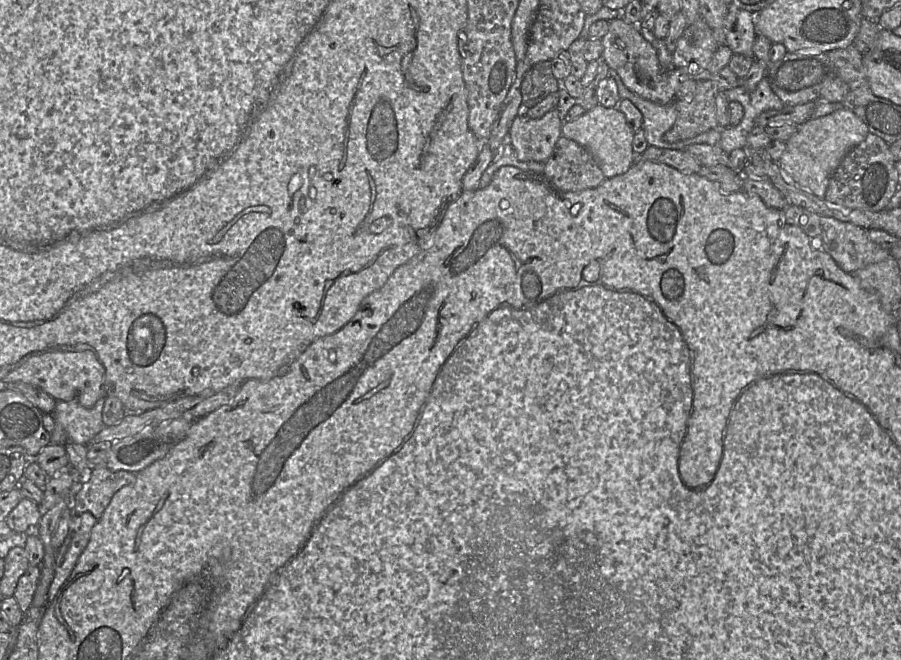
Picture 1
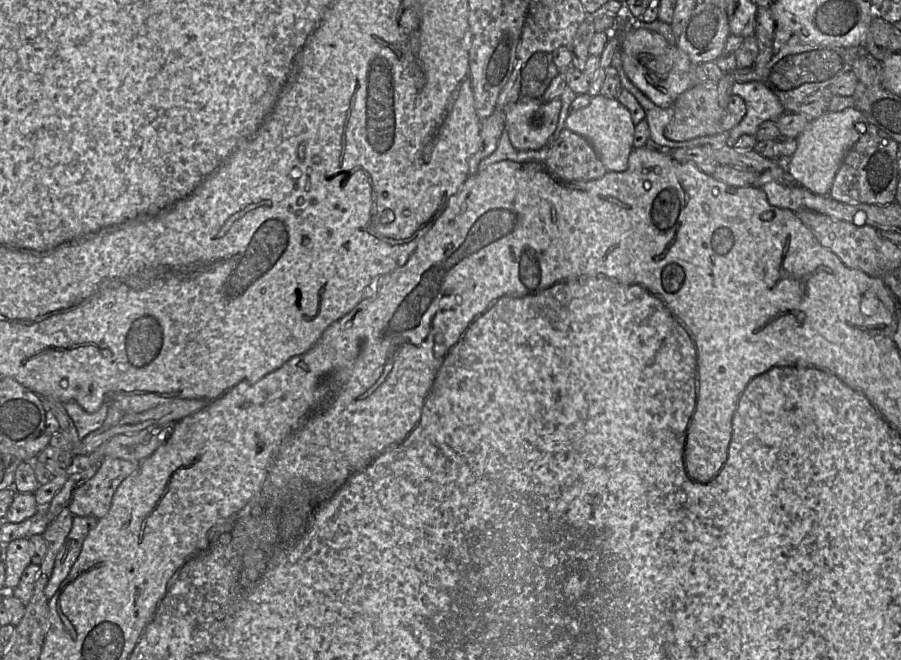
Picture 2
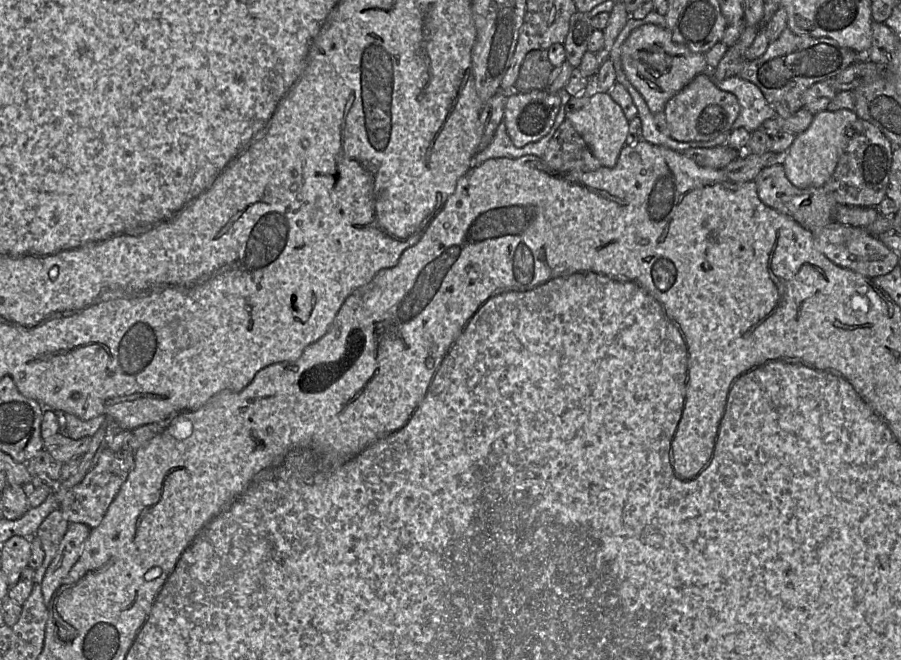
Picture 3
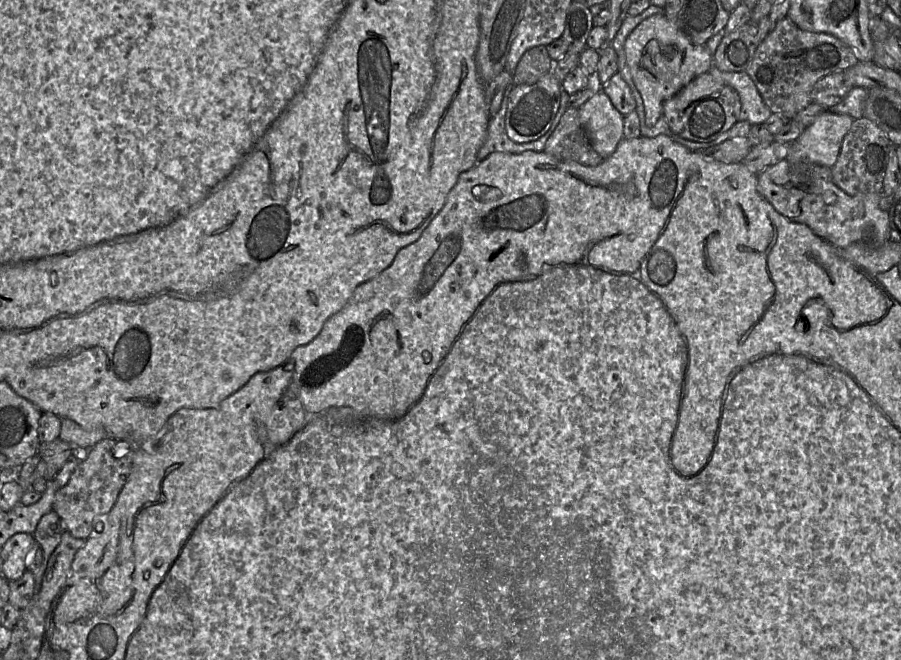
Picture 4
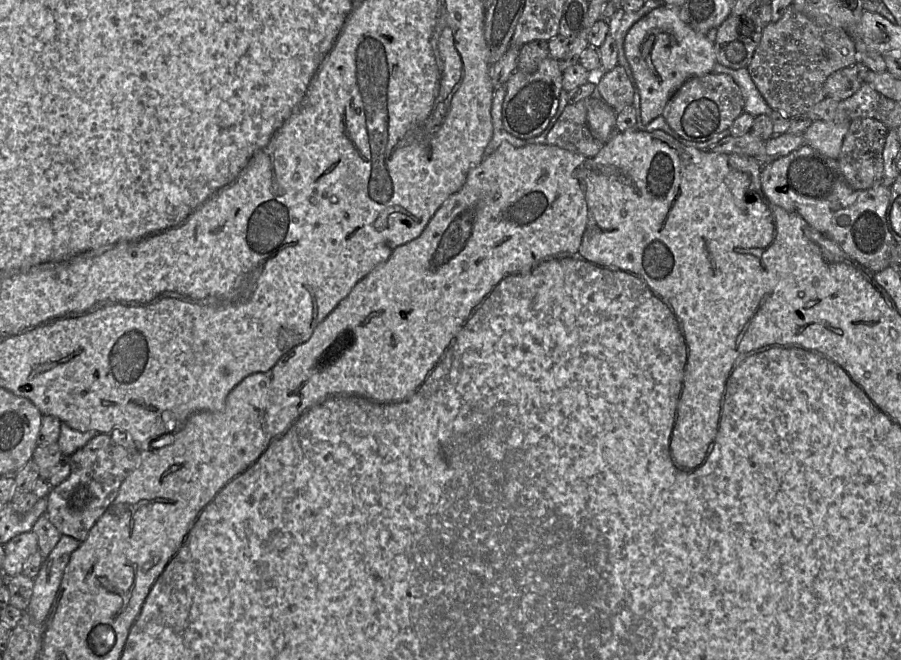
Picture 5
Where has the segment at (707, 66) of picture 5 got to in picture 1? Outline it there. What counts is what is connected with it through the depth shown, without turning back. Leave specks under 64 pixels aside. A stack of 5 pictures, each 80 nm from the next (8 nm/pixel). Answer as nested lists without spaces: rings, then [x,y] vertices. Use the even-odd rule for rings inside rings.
[[[623,18],[609,21],[609,29],[601,39],[602,59],[615,70],[624,85],[637,95],[658,104],[668,104],[675,100],[675,90],[669,80],[669,72],[662,70],[655,48],[641,35],[637,24]]]

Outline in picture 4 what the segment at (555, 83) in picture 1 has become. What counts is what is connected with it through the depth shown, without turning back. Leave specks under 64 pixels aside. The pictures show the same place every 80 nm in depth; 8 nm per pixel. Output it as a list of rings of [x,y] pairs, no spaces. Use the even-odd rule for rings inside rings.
[[[545,45],[528,49],[517,64],[513,74],[513,85],[536,83],[553,70],[554,63]]]

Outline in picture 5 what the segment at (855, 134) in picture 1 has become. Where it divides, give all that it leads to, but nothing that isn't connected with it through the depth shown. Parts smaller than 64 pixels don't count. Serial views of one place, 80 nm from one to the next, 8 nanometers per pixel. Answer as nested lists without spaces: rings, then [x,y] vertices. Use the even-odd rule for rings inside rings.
[[[851,120],[835,123],[830,121],[813,121],[803,133],[804,144],[820,154],[837,159],[843,139],[850,127]]]

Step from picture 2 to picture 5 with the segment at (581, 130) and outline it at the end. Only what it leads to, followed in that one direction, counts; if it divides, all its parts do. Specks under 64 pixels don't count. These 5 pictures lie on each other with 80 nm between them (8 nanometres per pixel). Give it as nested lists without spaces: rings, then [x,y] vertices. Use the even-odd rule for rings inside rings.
[[[591,96],[588,100],[588,127],[597,140],[605,143],[616,131],[617,112],[598,96]]]

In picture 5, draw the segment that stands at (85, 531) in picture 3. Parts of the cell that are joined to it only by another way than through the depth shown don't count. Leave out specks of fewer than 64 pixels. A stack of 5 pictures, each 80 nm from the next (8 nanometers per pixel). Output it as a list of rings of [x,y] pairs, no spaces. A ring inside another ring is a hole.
[[[61,535],[54,549],[44,559],[34,579],[30,603],[25,610],[36,622],[43,624],[48,616],[70,556],[80,543],[71,536]]]

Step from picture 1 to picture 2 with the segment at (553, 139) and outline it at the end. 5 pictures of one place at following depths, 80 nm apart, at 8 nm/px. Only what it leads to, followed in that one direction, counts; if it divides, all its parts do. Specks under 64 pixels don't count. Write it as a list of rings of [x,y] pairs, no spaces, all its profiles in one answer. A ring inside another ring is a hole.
[[[521,98],[504,110],[504,130],[520,151],[539,150],[550,144],[557,127],[560,98],[549,102]]]

